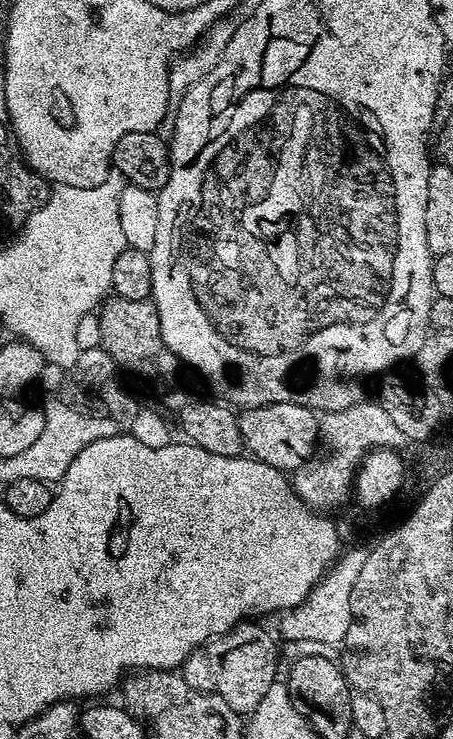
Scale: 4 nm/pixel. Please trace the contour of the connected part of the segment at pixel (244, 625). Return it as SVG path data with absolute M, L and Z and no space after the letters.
M252 620L241 621L225 636L216 637L206 648L210 662L215 665L215 699L229 713L241 718L255 713L261 707L266 694L278 680L278 676L276 676L276 644L266 629L259 628L254 623L256 622Z

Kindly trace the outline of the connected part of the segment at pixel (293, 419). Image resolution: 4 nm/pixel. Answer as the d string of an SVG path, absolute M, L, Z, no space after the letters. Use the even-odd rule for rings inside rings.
M267 404L261 408L243 409L236 417L236 424L240 431L240 442L245 453L248 451L256 459L256 462L263 465L265 469L277 468L280 472L292 474L296 469L303 468L317 455L318 420L316 424L316 419L318 419L317 413L311 408L303 408L297 404Z

